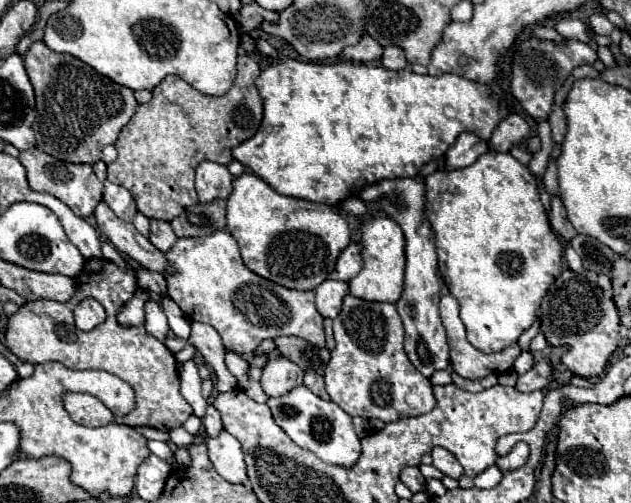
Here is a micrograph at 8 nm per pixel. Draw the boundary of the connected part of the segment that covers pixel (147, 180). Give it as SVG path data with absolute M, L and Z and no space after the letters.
M249 55L239 57L237 61L237 79L233 87L221 95L221 97L209 97L187 85L183 79L175 75L167 75L155 89L153 89L153 99L149 103L143 103L137 107L133 119L127 123L119 139L115 141L115 149L119 157L107 165L107 179L111 183L127 187L137 203L137 209L151 217L151 219L163 219L171 221L179 213L183 213L185 207L197 203L195 195L195 169L201 161L215 161L221 165L227 165L233 161L231 149L245 139L253 137L263 121L263 101L259 97L259 91L255 87L255 79L259 77L261 67L257 61Z

